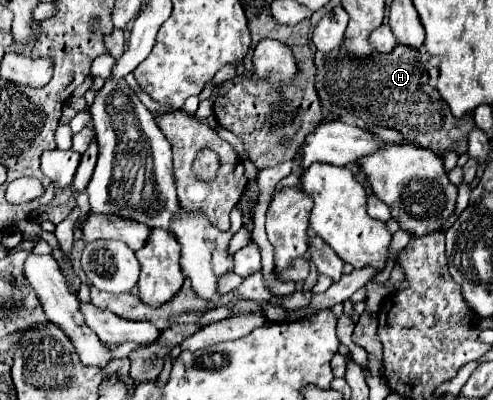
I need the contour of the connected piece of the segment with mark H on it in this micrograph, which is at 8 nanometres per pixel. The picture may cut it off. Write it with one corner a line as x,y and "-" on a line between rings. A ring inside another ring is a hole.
395,46
389,54
373,52
363,58
355,58
343,48
335,48
327,54
315,52
315,88
321,106
327,116
343,118
347,114
383,128
393,128
403,134
407,142
433,150
437,156
453,150
457,154
467,152
469,130
475,128
471,116
457,120
439,92
427,84
427,60
425,50
411,50

